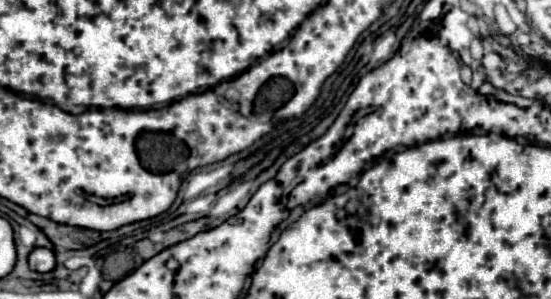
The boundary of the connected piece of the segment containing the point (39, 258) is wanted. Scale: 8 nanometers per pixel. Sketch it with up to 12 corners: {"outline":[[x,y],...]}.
{"outline":[[35,248],[29,266],[35,272],[51,272],[57,262],[49,248]]}

